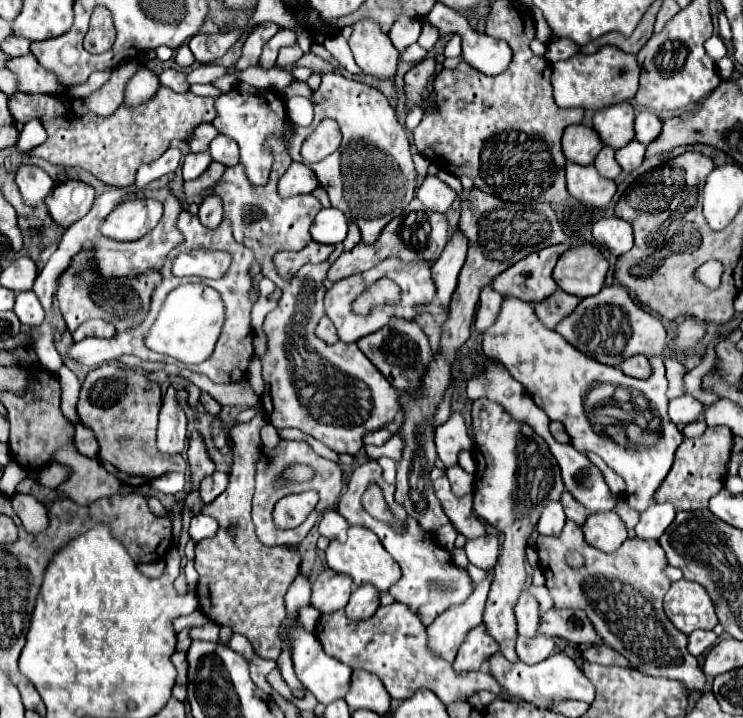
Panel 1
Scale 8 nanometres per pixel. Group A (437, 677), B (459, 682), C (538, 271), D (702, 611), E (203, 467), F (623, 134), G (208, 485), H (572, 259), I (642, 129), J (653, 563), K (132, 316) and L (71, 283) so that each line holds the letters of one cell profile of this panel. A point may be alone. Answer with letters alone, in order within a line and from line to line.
A B
C
D
E
F
G
H
I
J
K L

